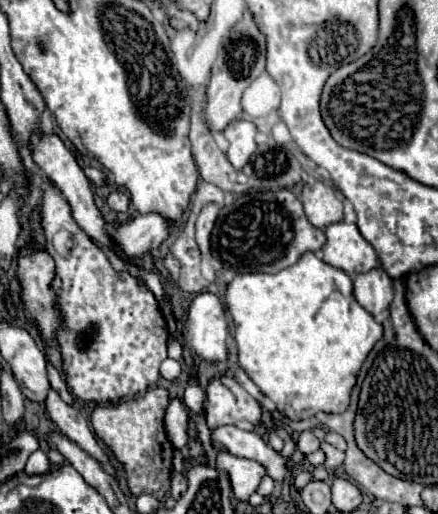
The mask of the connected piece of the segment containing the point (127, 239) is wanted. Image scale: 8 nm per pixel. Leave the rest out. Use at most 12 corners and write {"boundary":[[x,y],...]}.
{"boundary":[[159,214],[137,216],[109,232],[113,244],[143,258],[169,236]]}

